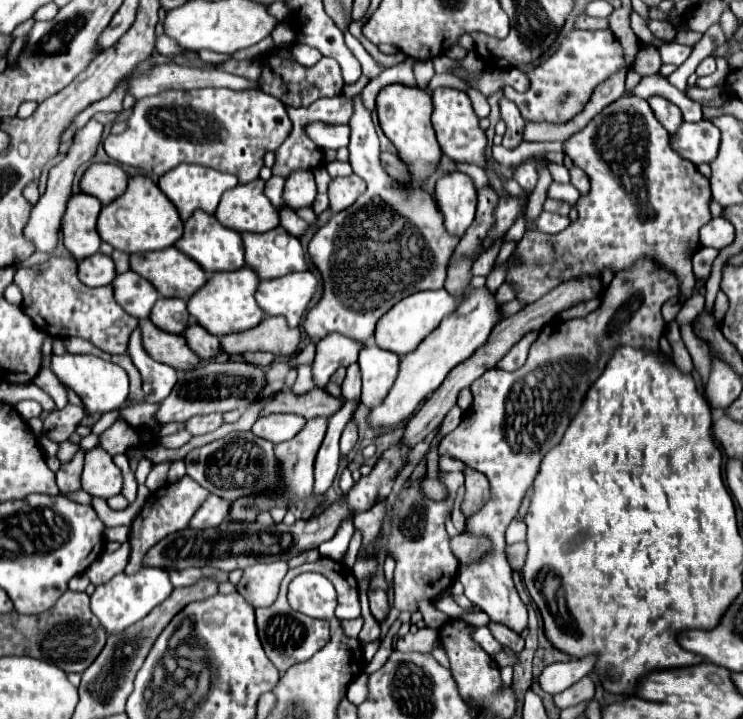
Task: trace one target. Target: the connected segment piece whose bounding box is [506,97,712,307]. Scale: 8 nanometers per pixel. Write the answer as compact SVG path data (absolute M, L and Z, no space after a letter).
M620 97L610 103L582 131L564 143L564 153L572 157L574 165L586 171L592 189L588 195L578 199L578 219L562 233L548 235L540 231L526 231L518 241L512 253L512 265L506 273L506 283L512 285L522 307L532 305L564 281L576 281L582 277L600 279L606 269L620 273L636 265L640 259L650 259L658 267L674 273L680 283L680 293L690 299L696 287L692 255L698 249L698 231L710 221L710 183L698 167L692 165L692 161L680 157L680 153L672 149L670 135L652 113L648 101L640 97Z

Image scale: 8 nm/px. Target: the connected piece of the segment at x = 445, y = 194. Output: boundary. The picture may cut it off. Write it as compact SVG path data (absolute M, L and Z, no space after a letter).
M460 171L440 177L436 181L436 203L438 203L440 213L444 215L446 231L454 233L456 237L462 237L464 231L472 225L474 215L476 215L476 189L474 189L472 179Z

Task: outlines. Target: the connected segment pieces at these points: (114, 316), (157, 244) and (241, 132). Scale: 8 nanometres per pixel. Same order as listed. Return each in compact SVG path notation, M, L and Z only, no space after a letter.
M52 255L42 265L16 269L14 283L22 289L22 311L44 333L50 333L56 339L80 337L112 355L126 353L128 337L138 327L138 319L124 313L124 309L120 309L120 305L116 305L112 285L96 287L96 289L86 287L78 279L78 261L76 259Z
M132 177L128 181L128 189L110 205L102 207L98 217L98 235L102 241L110 243L114 249L132 253L148 253L172 247L184 231L184 223L170 203L170 199L160 191L156 183L148 177Z
M166 89L164 93L136 99L132 113L126 119L126 131L120 135L108 135L104 139L104 149L112 159L124 165L138 167L146 175L154 175L154 177L162 177L164 173L168 173L180 163L200 163L216 171L234 173L240 183L250 183L258 179L258 173L264 165L264 153L276 151L284 143L284 139L290 135L290 129L292 129L292 123L288 119L284 103L260 89L258 91L256 89L244 89L244 91Z

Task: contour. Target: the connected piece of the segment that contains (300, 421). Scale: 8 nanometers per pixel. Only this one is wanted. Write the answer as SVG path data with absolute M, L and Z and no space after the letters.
M266 415L252 425L252 433L272 443L282 443L296 437L304 425L306 419L300 415Z

